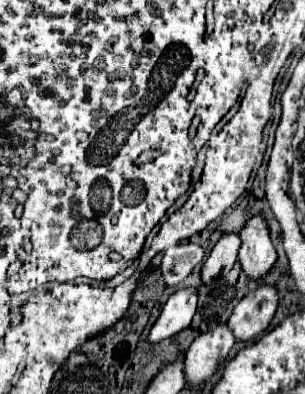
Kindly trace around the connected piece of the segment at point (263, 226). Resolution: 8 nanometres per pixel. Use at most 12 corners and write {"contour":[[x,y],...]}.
{"contour":[[263,215],[241,229],[239,263],[265,277],[277,261]]}

